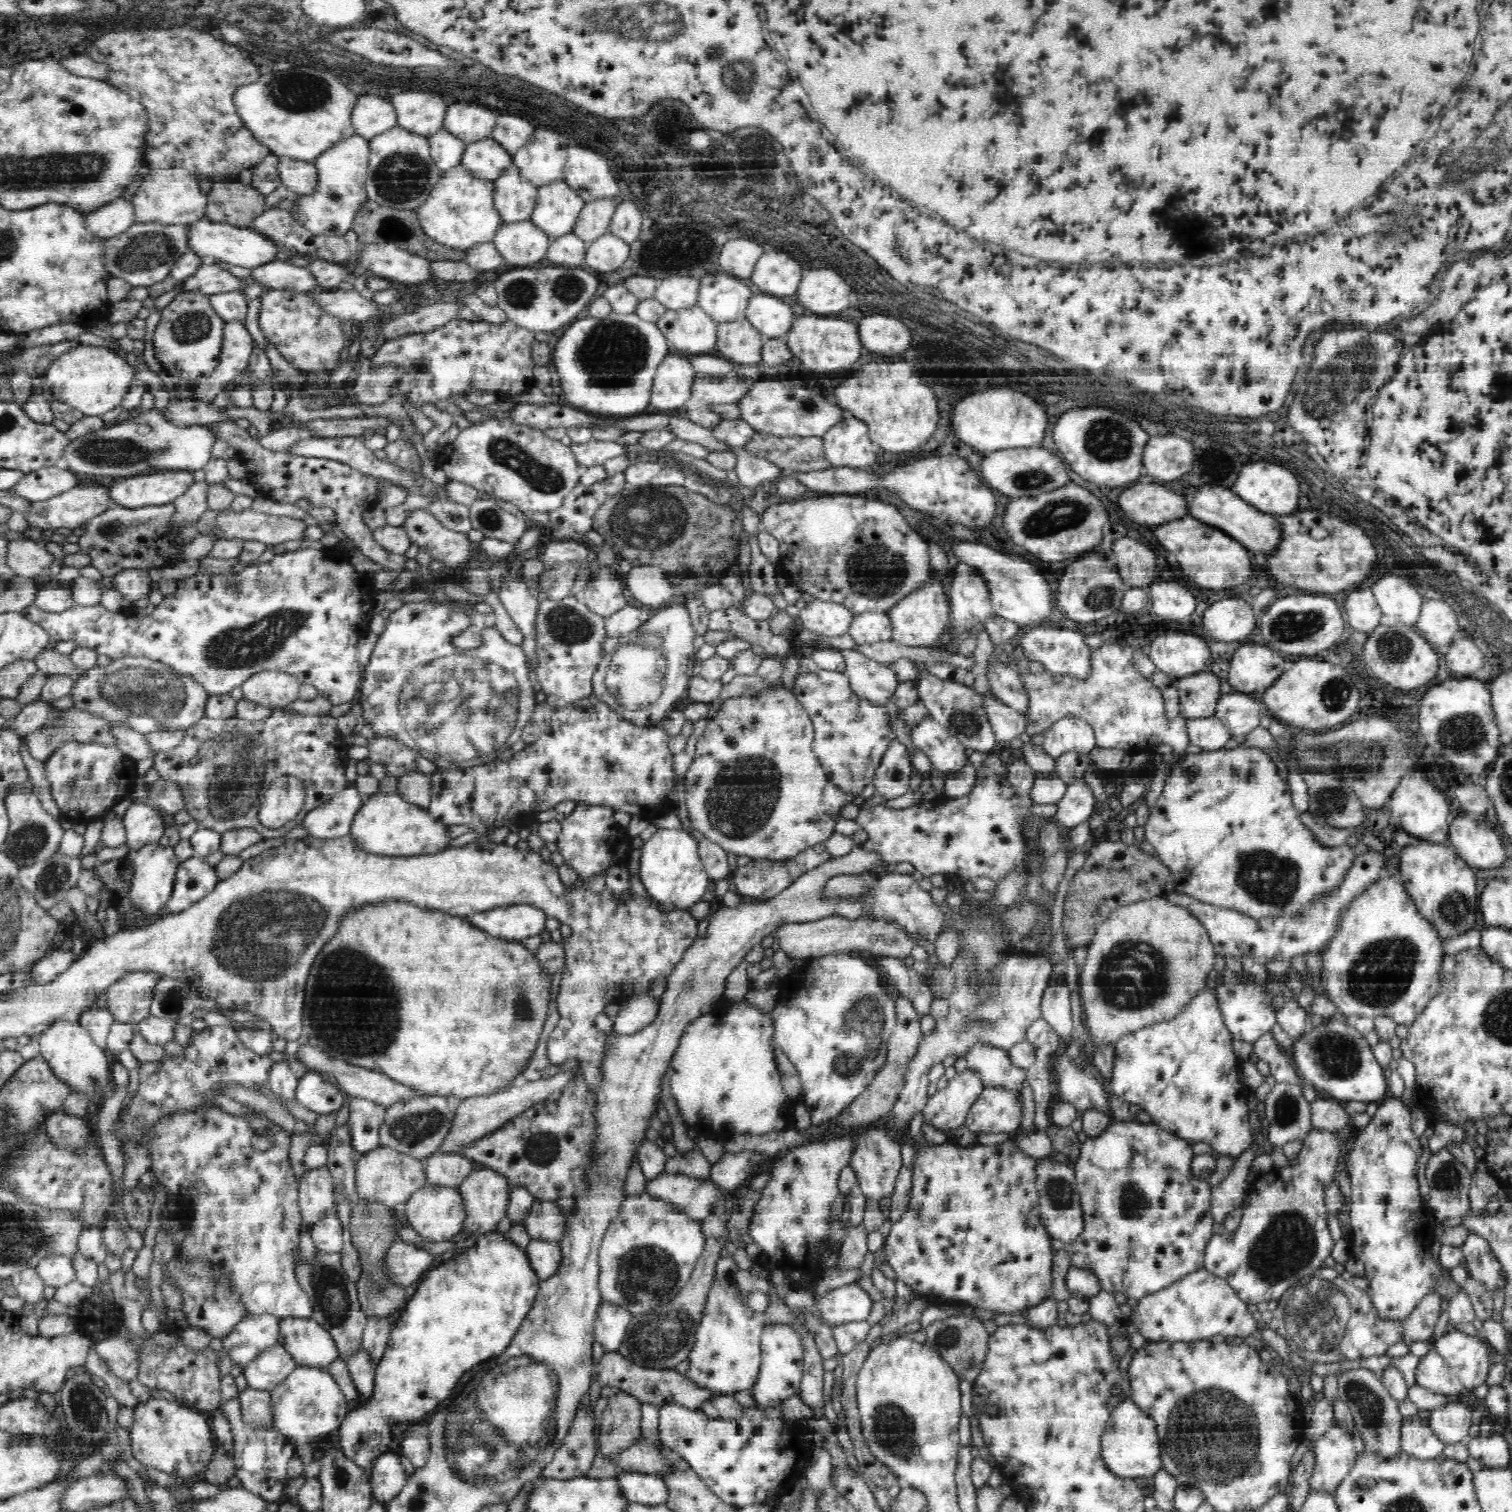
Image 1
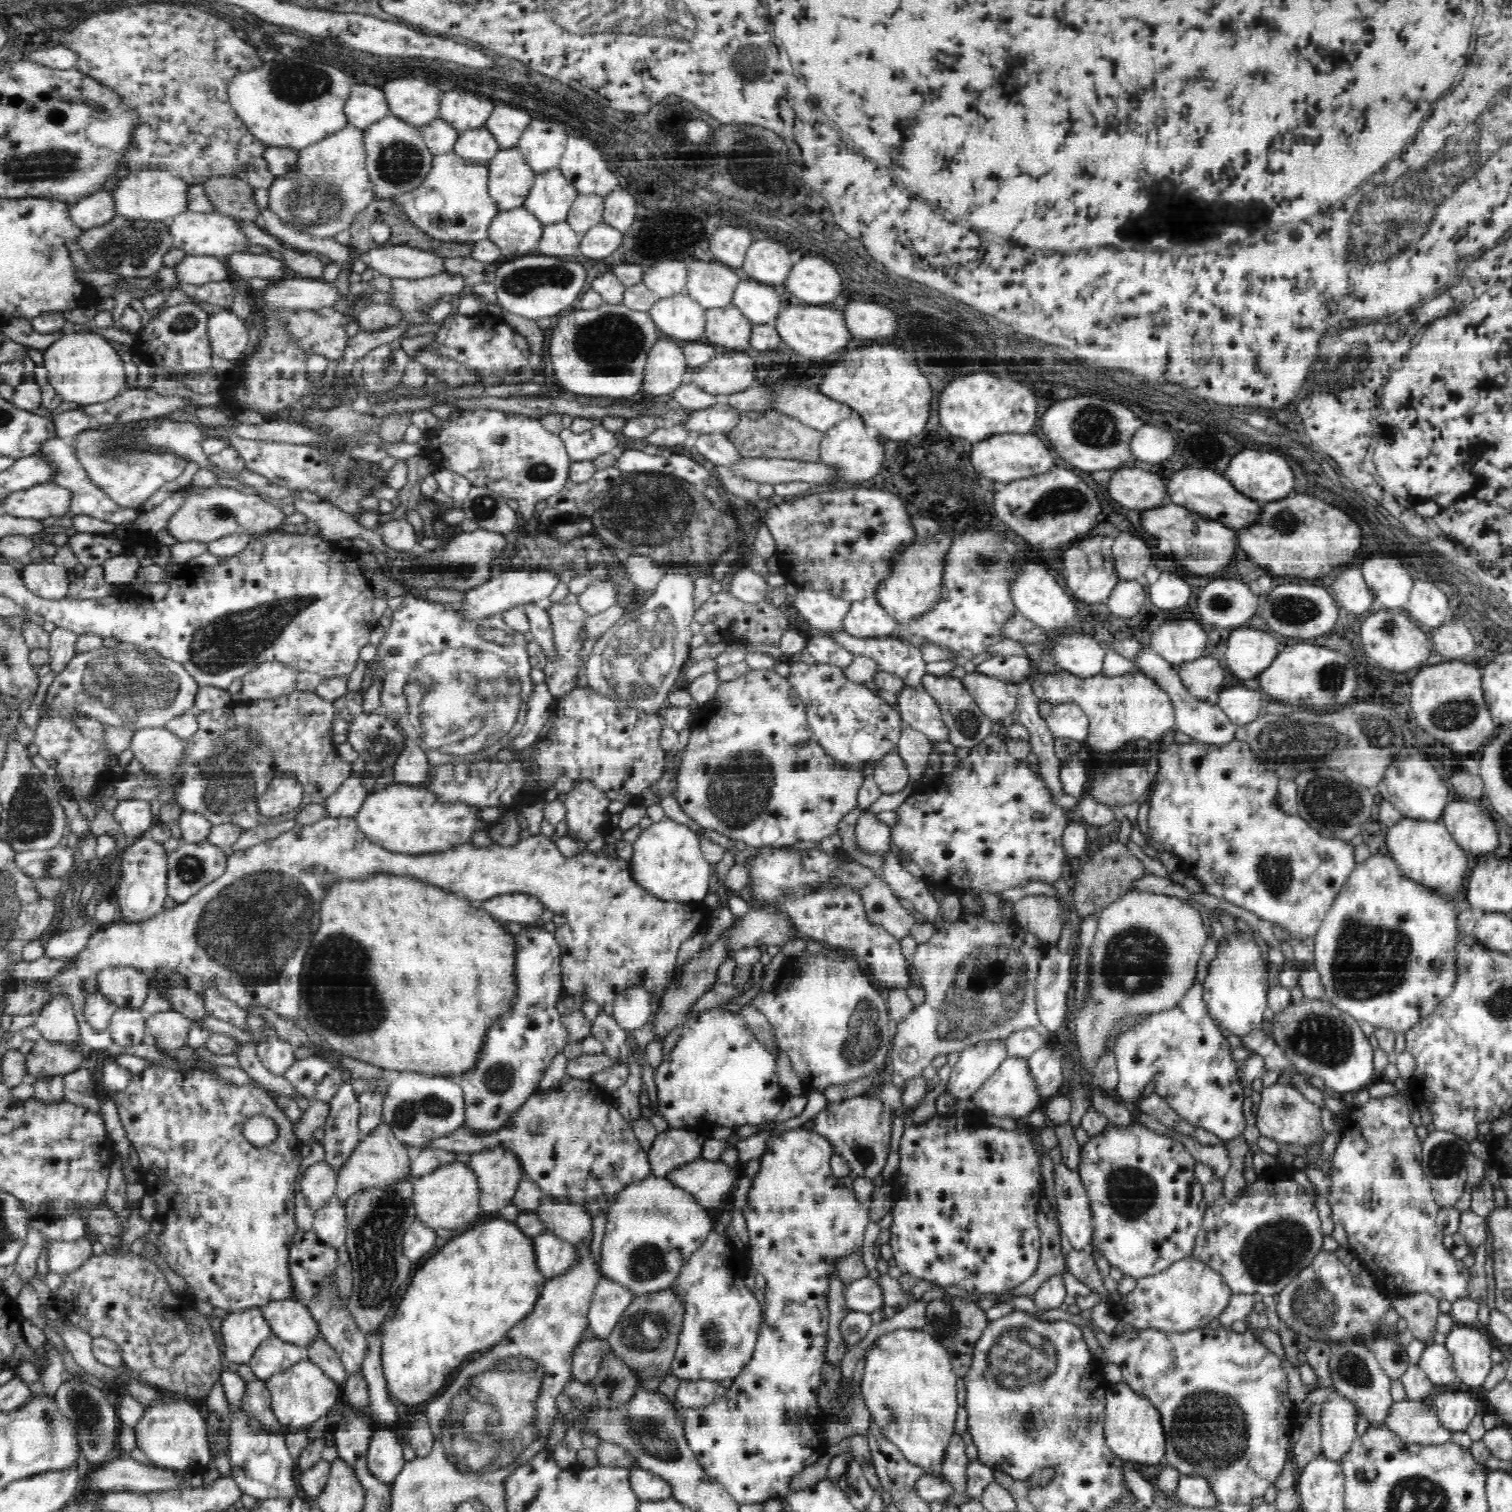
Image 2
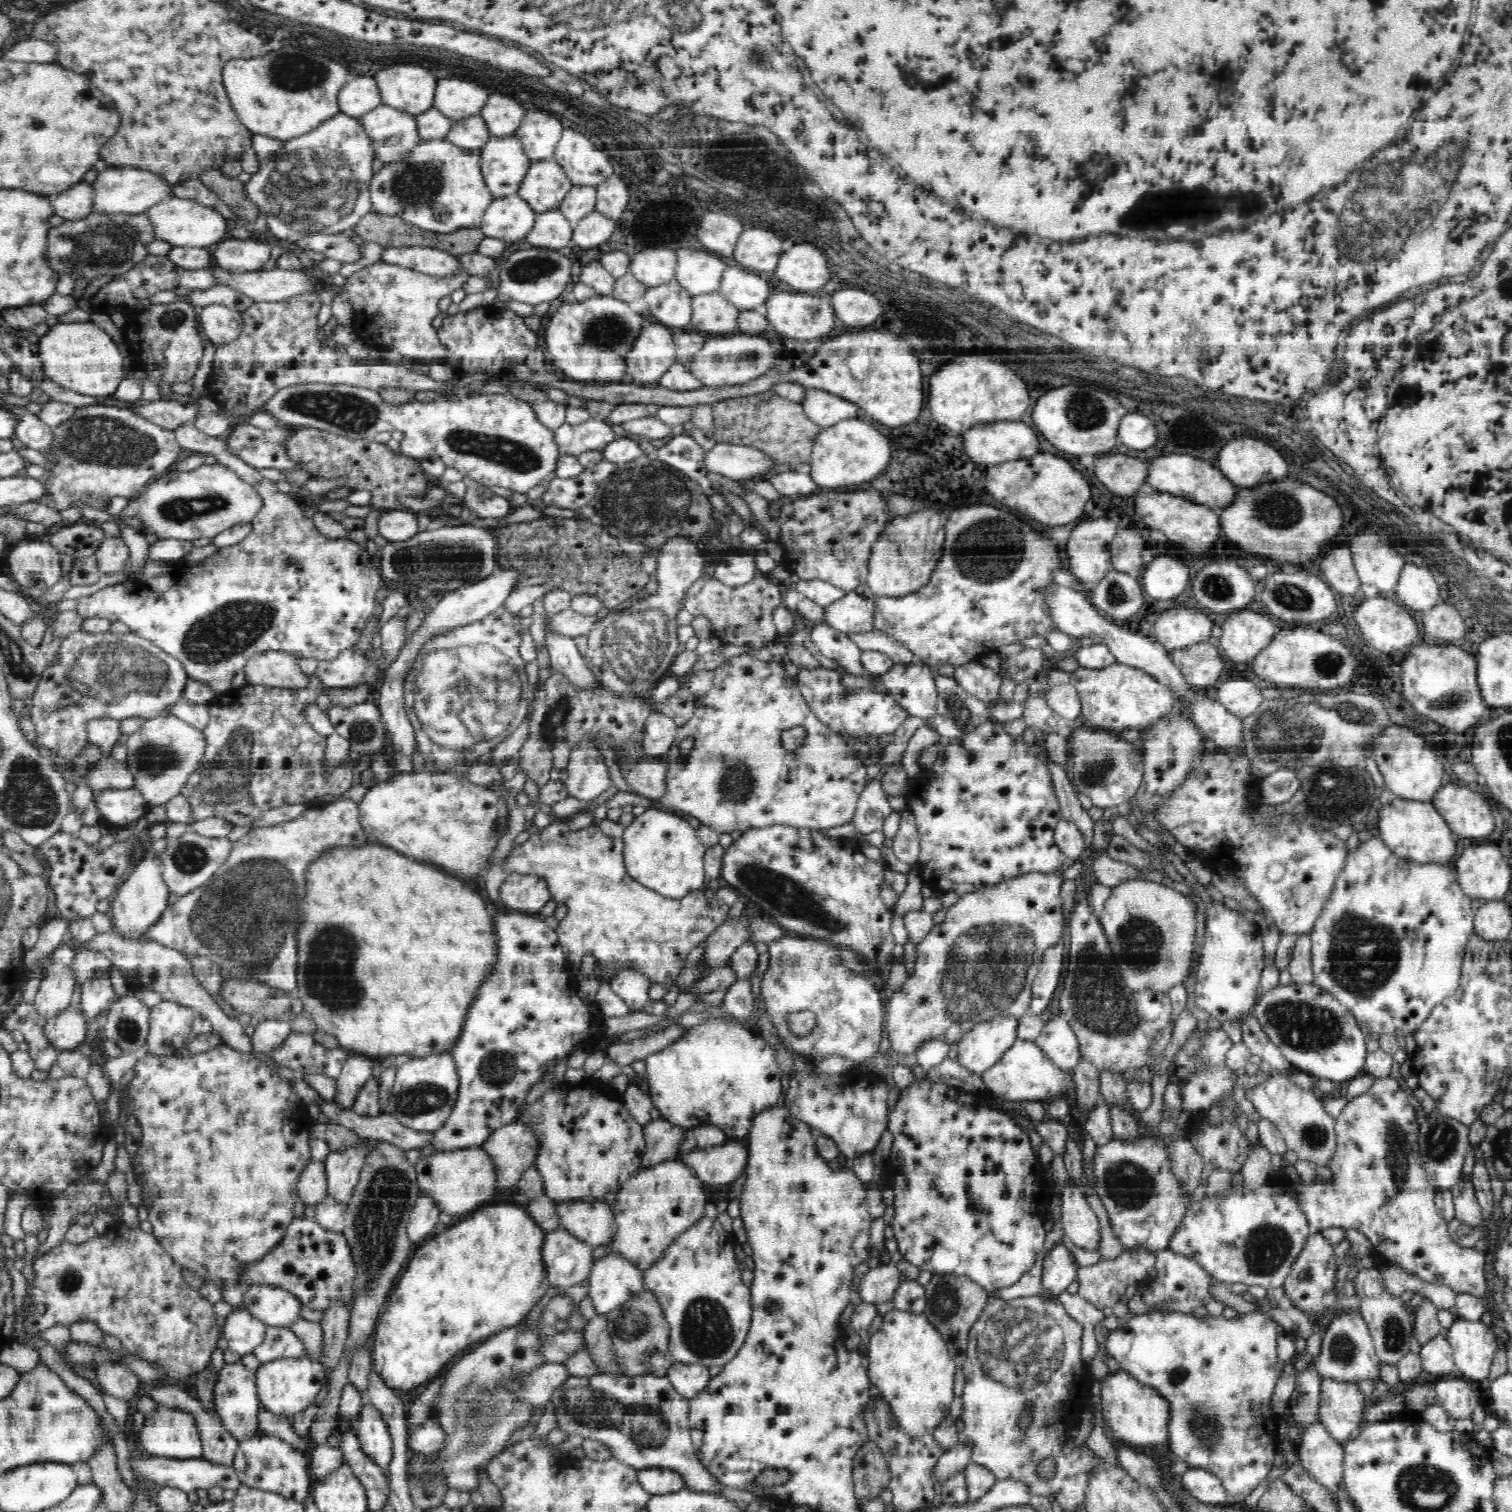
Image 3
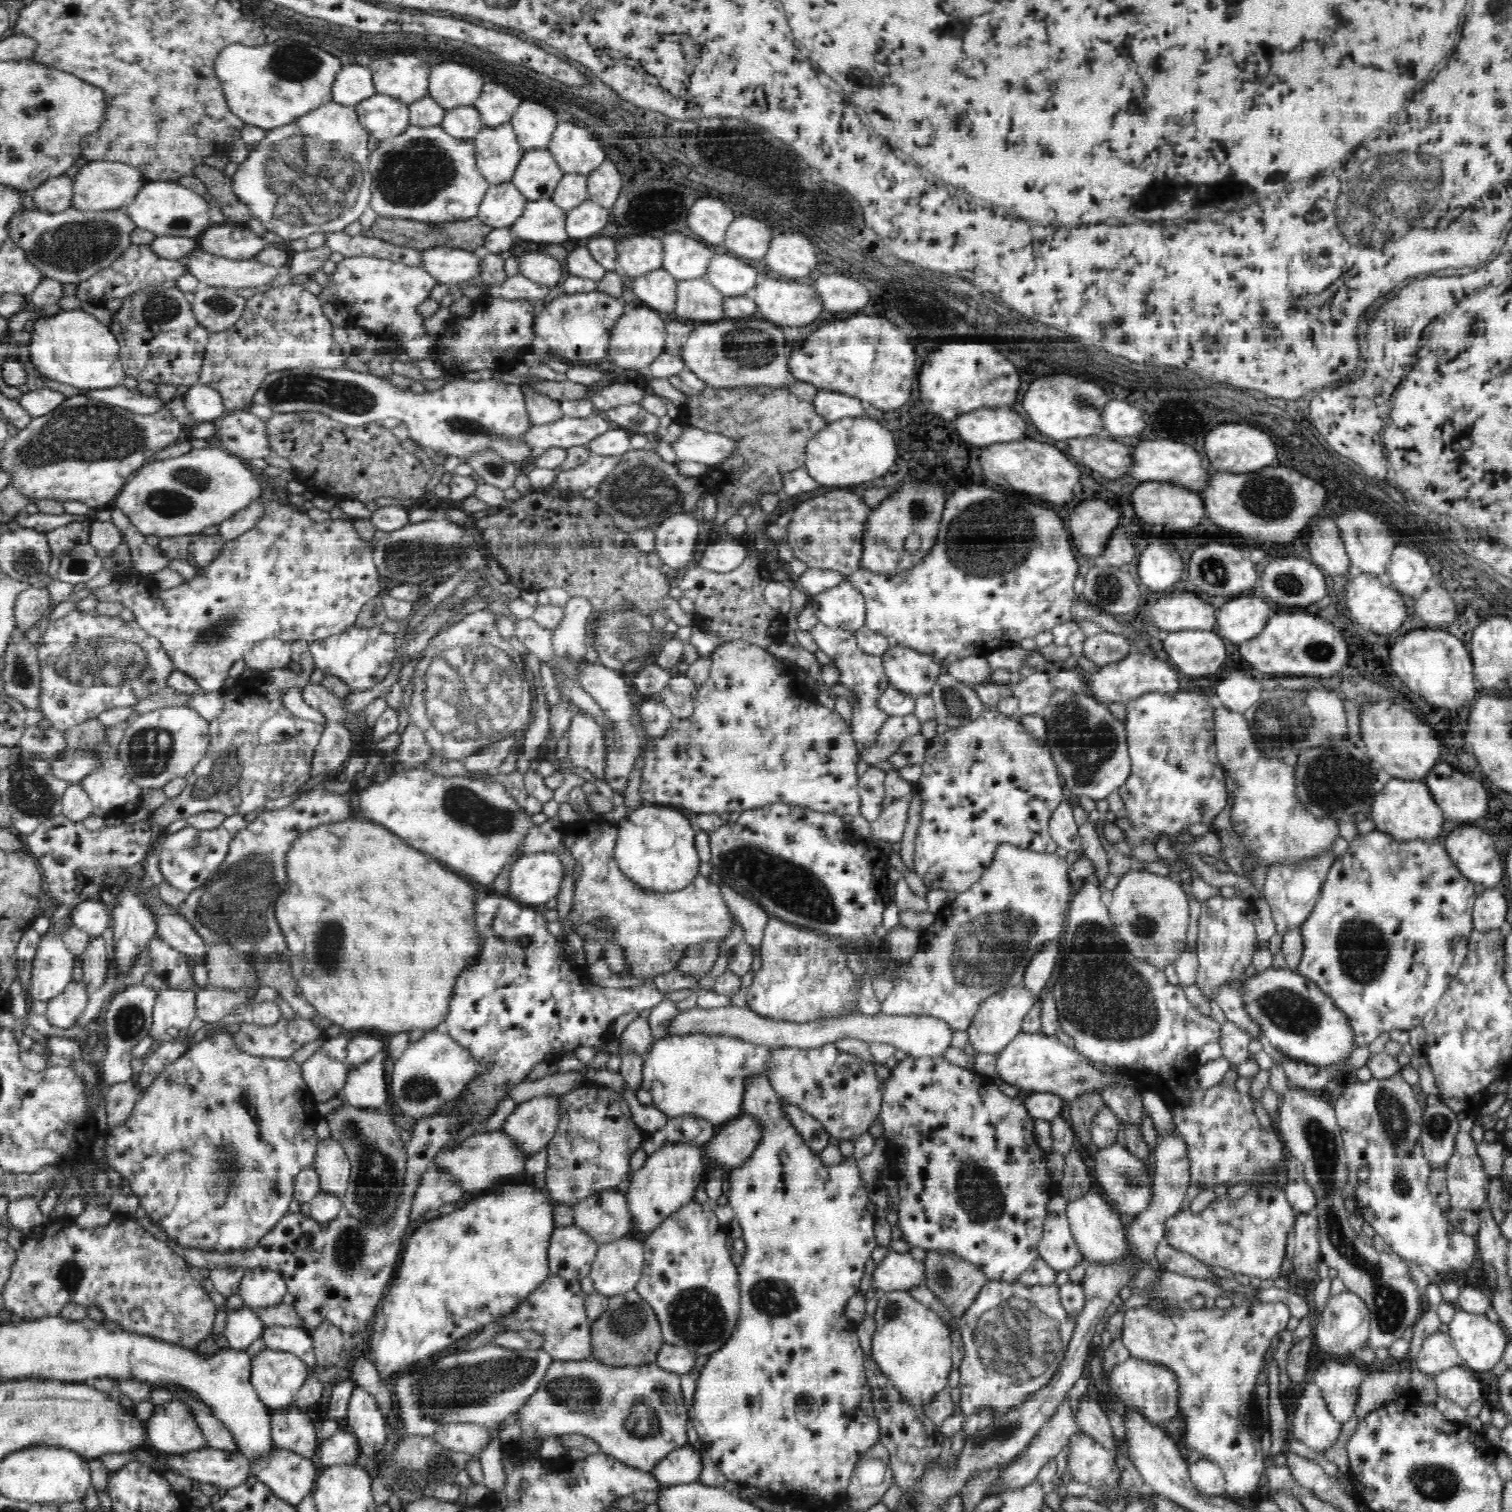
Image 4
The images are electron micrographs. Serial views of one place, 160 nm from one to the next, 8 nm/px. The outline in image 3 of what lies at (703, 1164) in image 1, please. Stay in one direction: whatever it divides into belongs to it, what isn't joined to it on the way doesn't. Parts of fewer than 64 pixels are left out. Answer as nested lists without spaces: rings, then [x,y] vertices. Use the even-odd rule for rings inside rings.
[[[661,1118],[651,1120],[643,1126],[646,1141],[646,1153],[642,1158],[641,1169],[658,1166],[664,1160],[678,1159],[680,1146],[684,1141],[684,1128]]]

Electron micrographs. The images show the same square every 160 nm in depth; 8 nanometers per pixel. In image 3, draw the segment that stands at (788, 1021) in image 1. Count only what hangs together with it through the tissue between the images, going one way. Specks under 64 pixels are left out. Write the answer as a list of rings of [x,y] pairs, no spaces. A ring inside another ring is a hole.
[[[784,936],[776,942],[770,942],[768,945],[769,965],[765,971],[760,983],[761,994],[766,1004],[766,1012],[770,1020],[776,1027],[777,1034],[781,1040],[788,1040],[796,1052],[806,1054],[806,1056],[826,1056],[826,1054],[838,1054],[852,1058],[856,1062],[860,1060],[870,1060],[874,1058],[880,1048],[880,1024],[882,1024],[882,995],[876,985],[870,982],[871,976],[858,974],[848,968],[848,965],[842,963],[840,959],[840,950],[830,943],[811,939],[804,936]],[[810,1010],[815,1014],[815,1026],[807,1036],[798,1037],[790,1031],[786,1016],[792,1012],[802,1012]]]

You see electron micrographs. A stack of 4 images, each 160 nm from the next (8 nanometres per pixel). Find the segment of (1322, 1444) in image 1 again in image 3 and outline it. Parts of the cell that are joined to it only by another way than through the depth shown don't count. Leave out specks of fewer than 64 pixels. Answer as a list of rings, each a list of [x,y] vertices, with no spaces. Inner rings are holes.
[[[1323,1378],[1319,1421],[1334,1442],[1342,1446],[1352,1440],[1360,1430],[1367,1402],[1358,1383]]]

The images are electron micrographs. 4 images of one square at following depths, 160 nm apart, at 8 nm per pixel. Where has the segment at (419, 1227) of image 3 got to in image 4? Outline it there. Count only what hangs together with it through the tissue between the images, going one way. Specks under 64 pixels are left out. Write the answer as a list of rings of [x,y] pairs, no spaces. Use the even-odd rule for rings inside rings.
[[[436,1169],[426,1172],[412,1200],[412,1228],[421,1223],[426,1210],[438,1210],[445,1204],[456,1205],[461,1198],[460,1187],[450,1179],[450,1175],[444,1175]]]

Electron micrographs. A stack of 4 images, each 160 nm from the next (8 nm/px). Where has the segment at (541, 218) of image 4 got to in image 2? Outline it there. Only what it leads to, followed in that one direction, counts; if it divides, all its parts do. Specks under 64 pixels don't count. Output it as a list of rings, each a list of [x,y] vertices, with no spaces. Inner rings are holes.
[[[567,223],[544,226],[541,242],[538,244],[540,254],[566,258],[576,254],[582,236],[576,233]]]

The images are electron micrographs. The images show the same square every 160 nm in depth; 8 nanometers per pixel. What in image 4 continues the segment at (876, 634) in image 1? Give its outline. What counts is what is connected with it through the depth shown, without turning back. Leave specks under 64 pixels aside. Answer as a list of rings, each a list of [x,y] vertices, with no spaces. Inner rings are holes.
[[[847,580],[813,596],[810,605],[826,626],[852,632],[865,626],[865,598]]]

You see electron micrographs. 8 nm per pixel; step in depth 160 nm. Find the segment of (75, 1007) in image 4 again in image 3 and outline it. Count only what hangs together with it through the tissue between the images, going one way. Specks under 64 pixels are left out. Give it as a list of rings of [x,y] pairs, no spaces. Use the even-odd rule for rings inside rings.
[[[70,1005],[66,1012],[52,1020],[46,1020],[43,1027],[46,1038],[60,1051],[78,1051],[86,1038],[88,1025],[84,1011]]]

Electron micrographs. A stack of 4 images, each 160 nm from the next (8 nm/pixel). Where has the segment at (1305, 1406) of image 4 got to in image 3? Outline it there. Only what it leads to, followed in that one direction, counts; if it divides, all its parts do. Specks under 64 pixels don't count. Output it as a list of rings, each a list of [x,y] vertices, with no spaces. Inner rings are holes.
[[[1318,1421],[1302,1429],[1296,1451],[1304,1469],[1308,1470],[1322,1487],[1328,1489],[1330,1497],[1338,1506],[1336,1491],[1338,1485],[1343,1483],[1343,1447],[1330,1438],[1322,1422]]]

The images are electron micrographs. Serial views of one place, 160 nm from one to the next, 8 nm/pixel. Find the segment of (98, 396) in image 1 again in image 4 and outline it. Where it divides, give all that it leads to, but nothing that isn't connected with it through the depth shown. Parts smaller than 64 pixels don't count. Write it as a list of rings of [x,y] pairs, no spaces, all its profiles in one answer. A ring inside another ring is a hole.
[[[62,310],[54,316],[38,319],[34,324],[34,329],[30,332],[30,342],[27,345],[29,350],[29,360],[34,364],[44,377],[70,384],[82,390],[108,390],[123,384],[127,376],[125,367],[120,361],[119,342],[116,336],[96,320],[92,314],[78,310]]]

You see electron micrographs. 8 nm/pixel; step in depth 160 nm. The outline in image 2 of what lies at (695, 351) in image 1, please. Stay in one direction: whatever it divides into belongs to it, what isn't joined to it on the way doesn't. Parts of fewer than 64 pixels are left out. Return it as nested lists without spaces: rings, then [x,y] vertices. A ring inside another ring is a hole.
[[[687,293],[659,298],[647,313],[665,338],[677,343],[704,341],[705,308]]]

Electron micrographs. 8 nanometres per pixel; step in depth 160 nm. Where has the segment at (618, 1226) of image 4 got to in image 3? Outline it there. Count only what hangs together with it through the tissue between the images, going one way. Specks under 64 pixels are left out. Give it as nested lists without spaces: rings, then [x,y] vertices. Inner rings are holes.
[[[597,1199],[593,1203],[584,1201],[562,1201],[556,1203],[556,1217],[559,1220],[559,1228],[570,1232],[574,1238],[580,1239],[592,1247],[609,1246],[611,1235],[614,1235],[614,1212],[610,1204],[606,1204],[602,1199]]]

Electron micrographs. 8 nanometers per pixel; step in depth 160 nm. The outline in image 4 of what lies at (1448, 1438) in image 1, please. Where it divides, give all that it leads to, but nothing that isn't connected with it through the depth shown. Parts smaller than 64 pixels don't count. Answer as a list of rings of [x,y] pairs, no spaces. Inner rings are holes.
[[[1458,1365],[1433,1375],[1440,1397],[1468,1408],[1474,1400],[1481,1400],[1482,1389],[1476,1372],[1468,1367]]]

